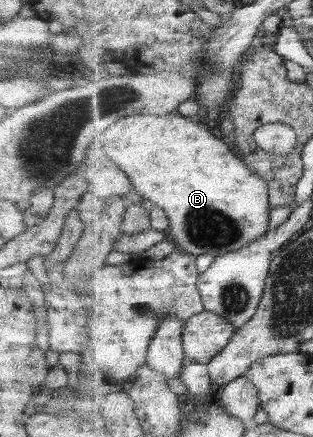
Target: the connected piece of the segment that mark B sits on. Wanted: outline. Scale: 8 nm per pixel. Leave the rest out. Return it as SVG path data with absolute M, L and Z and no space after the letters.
M177 112L167 114L166 116L154 116L151 114L125 116L122 120L118 120L116 124L112 124L112 126L106 130L104 150L101 150L100 154L119 161L122 170L130 176L130 180L135 186L134 193L136 197L151 200L167 212L170 219L170 226L168 228L169 237L179 244L180 249L190 254L196 256L213 254L215 258L218 258L218 256L238 250L247 244L258 242L258 240L269 231L268 224L270 224L270 209L272 208L269 198L269 184L266 182L266 179L258 174L254 174L254 172L250 170L250 167L244 162L244 159L240 156L238 150L233 147L230 140L216 138L214 132L208 130L206 126L192 122L190 117L182 116Z

